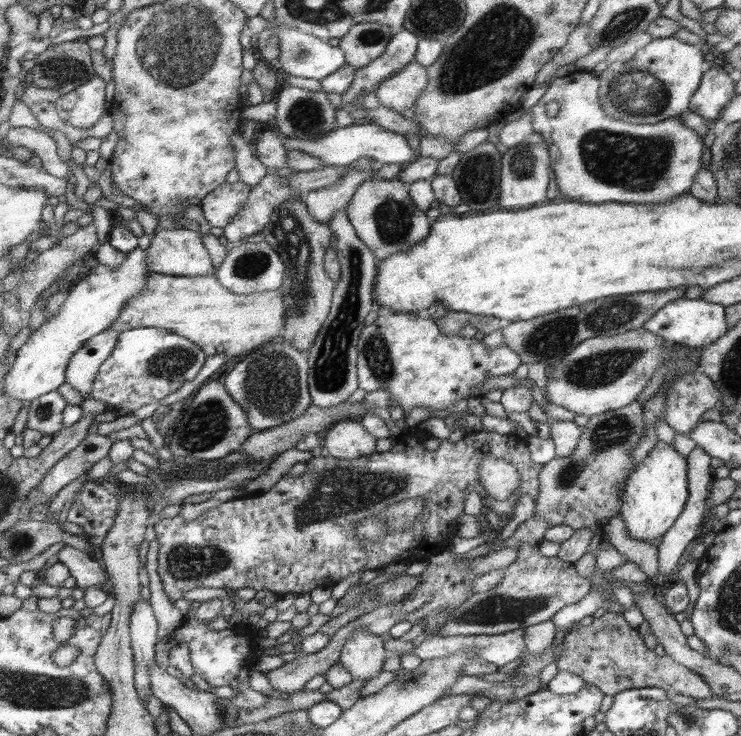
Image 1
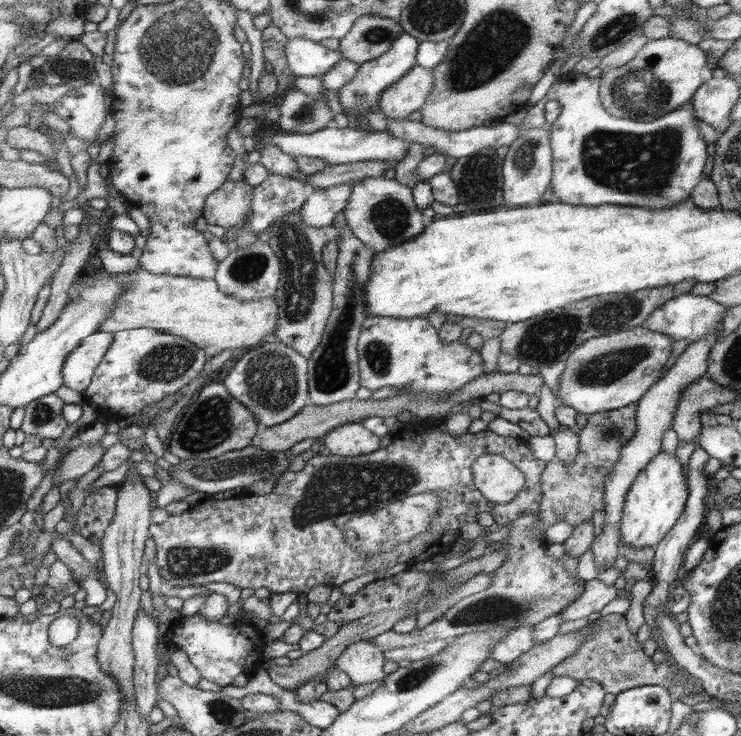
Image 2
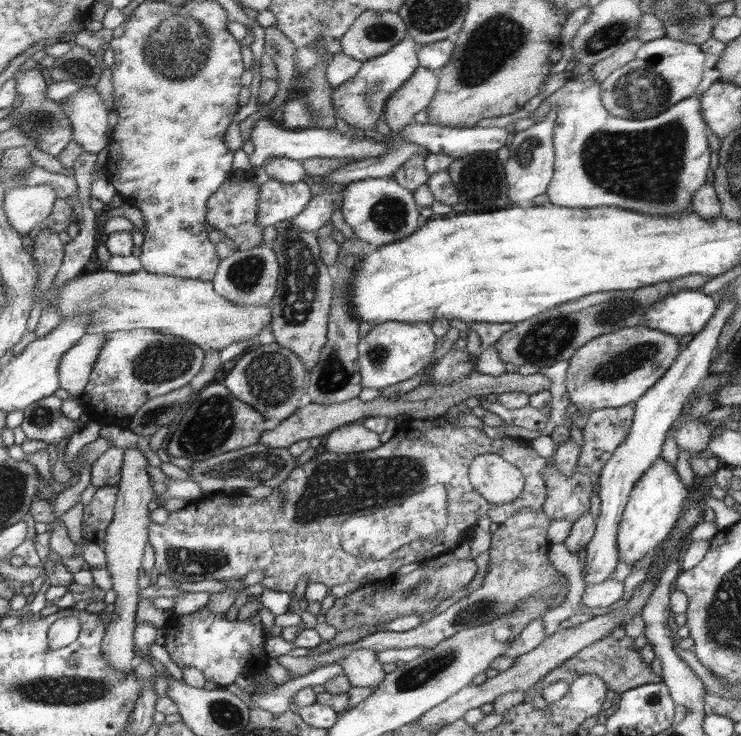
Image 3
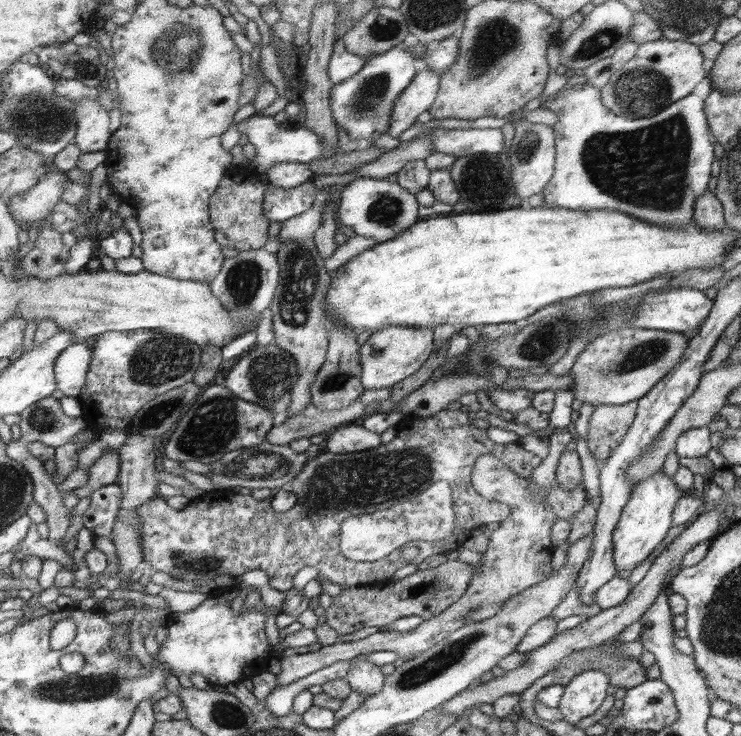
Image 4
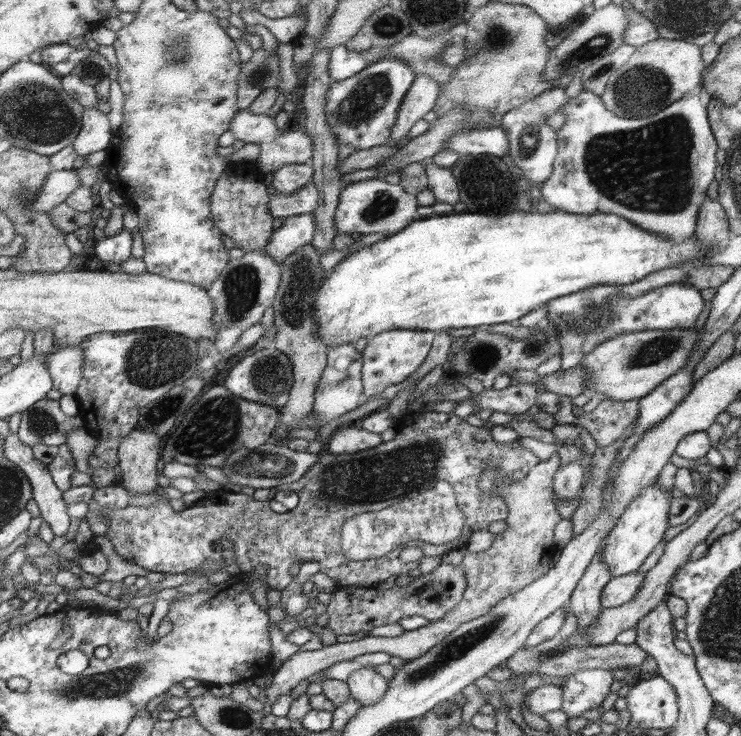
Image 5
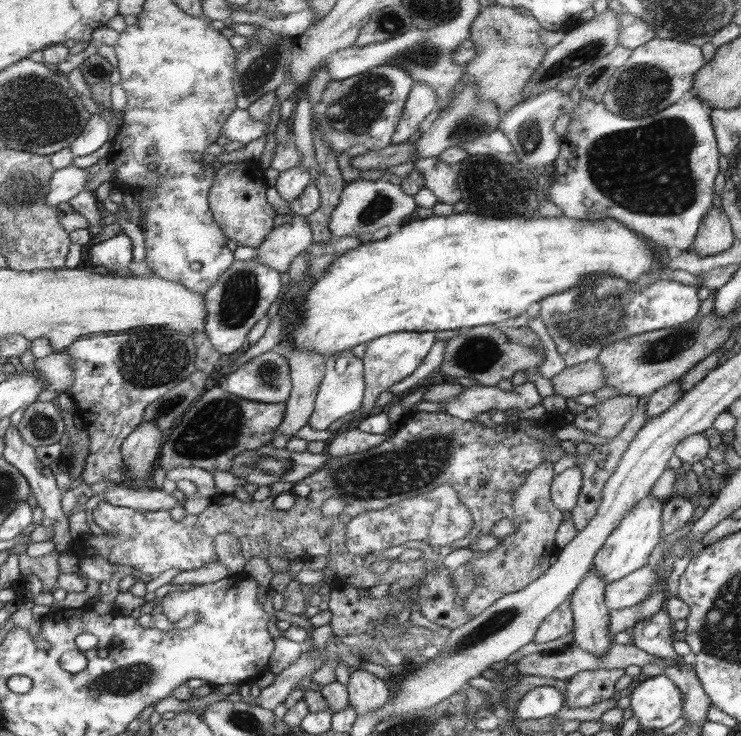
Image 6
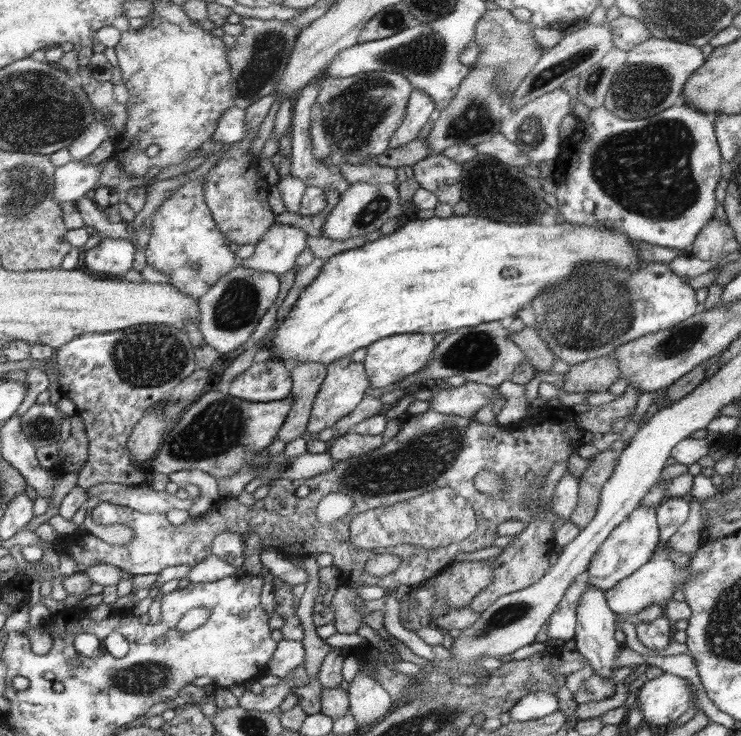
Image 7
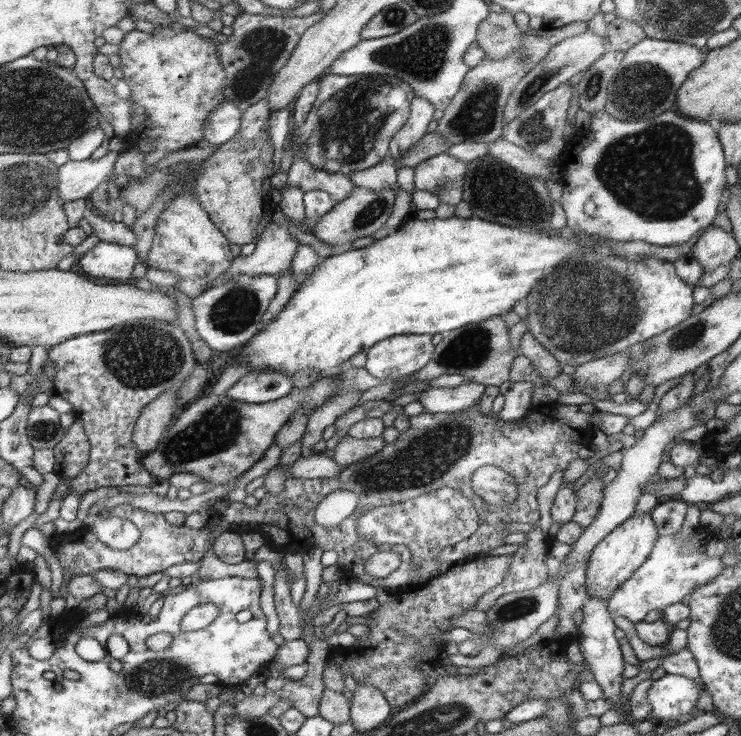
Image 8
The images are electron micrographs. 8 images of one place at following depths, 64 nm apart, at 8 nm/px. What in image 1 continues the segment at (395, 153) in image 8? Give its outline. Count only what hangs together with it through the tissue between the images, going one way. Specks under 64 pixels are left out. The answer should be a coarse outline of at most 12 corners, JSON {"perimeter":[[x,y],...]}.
{"perimeter":[[415,60],[376,87],[380,104],[401,114],[429,82]]}

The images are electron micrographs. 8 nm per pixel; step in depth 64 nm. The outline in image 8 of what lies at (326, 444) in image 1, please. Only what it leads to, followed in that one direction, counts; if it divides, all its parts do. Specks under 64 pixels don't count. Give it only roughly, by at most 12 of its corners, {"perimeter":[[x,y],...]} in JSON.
{"perimeter":[[344,436],[329,452],[341,468],[385,449],[382,437]]}

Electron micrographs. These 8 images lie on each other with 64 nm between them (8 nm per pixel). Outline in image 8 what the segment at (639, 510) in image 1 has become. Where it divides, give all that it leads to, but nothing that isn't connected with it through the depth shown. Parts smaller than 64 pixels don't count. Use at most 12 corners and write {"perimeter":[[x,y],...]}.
{"perimeter":[[649,512],[597,545],[586,588],[608,600],[658,544]]}

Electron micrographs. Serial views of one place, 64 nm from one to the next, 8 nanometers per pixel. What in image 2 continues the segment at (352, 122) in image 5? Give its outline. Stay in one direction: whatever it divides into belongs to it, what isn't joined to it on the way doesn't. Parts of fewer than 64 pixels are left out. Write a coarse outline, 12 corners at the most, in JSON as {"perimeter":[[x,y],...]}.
{"perimeter":[[406,31],[336,91],[352,124],[367,122],[382,91],[417,65]]}

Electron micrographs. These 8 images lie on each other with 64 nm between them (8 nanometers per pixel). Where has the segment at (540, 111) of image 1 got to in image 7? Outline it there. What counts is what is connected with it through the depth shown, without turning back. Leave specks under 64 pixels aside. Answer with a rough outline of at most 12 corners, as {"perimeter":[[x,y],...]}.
{"perimeter":[[604,104],[555,159],[565,221],[690,249],[714,218],[708,113]]}

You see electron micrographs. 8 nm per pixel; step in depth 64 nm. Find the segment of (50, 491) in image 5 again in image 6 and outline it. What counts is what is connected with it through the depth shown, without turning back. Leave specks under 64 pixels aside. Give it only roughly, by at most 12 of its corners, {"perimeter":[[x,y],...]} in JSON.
{"perimeter":[[10,426],[5,459],[28,480],[43,516],[54,520],[58,551],[75,543],[63,490],[35,448]]}

